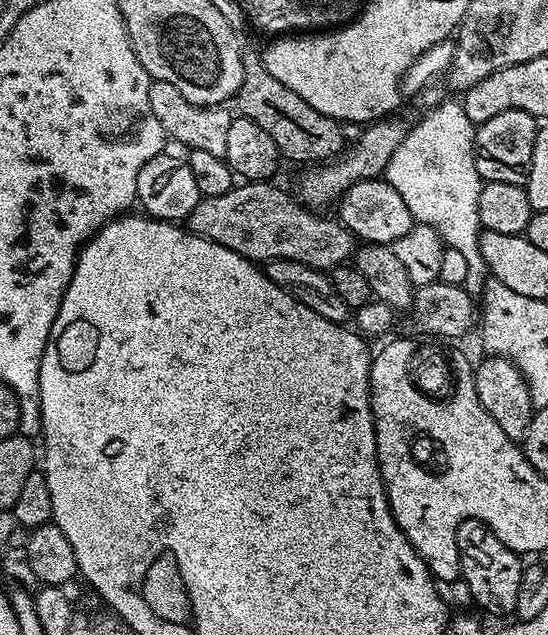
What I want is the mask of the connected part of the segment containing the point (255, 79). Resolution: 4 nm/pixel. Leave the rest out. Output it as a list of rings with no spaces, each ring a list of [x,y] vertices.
[[[259,53],[244,54],[244,75],[234,106],[243,117],[254,120],[258,128],[264,129],[274,139],[274,144],[278,144],[281,155],[287,161],[289,158],[292,162],[324,164],[345,149],[345,127],[337,119],[318,112],[318,108],[310,108],[310,104],[306,104],[298,92],[290,92],[282,80],[274,80],[274,76],[266,72],[266,64]]]

